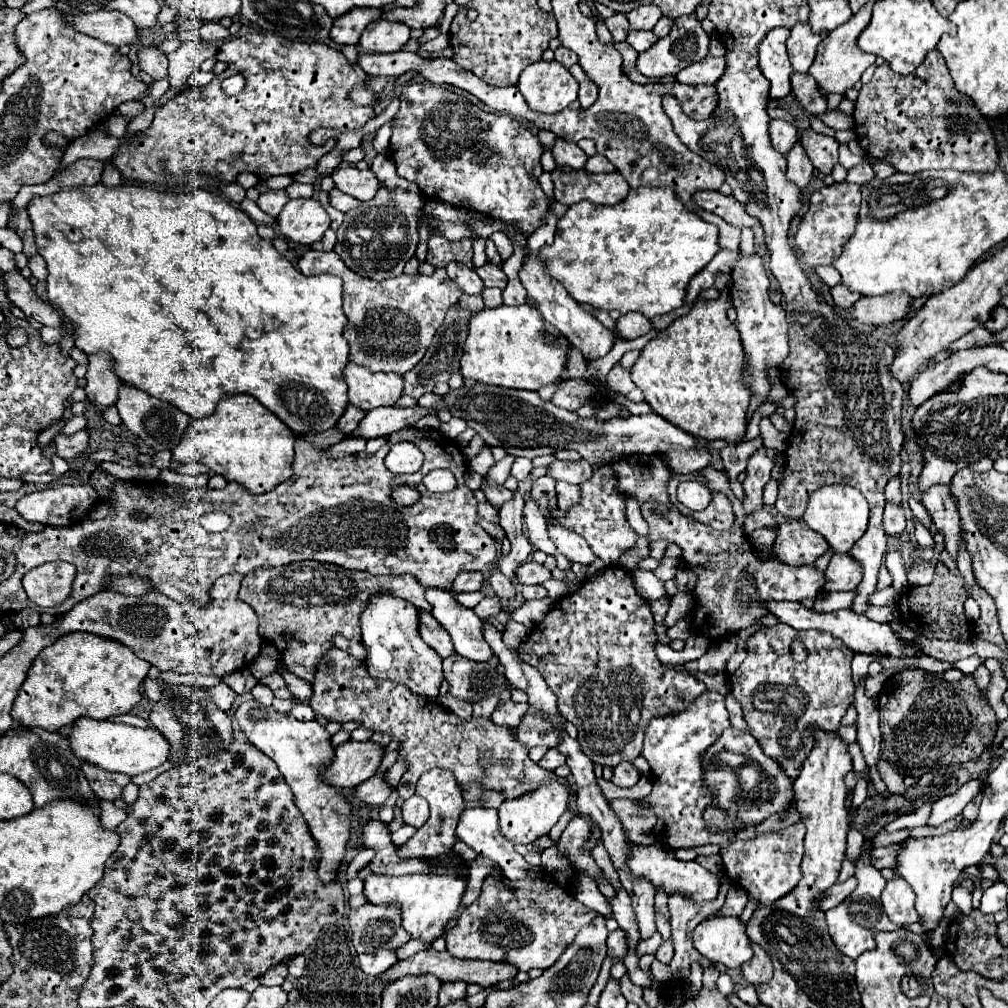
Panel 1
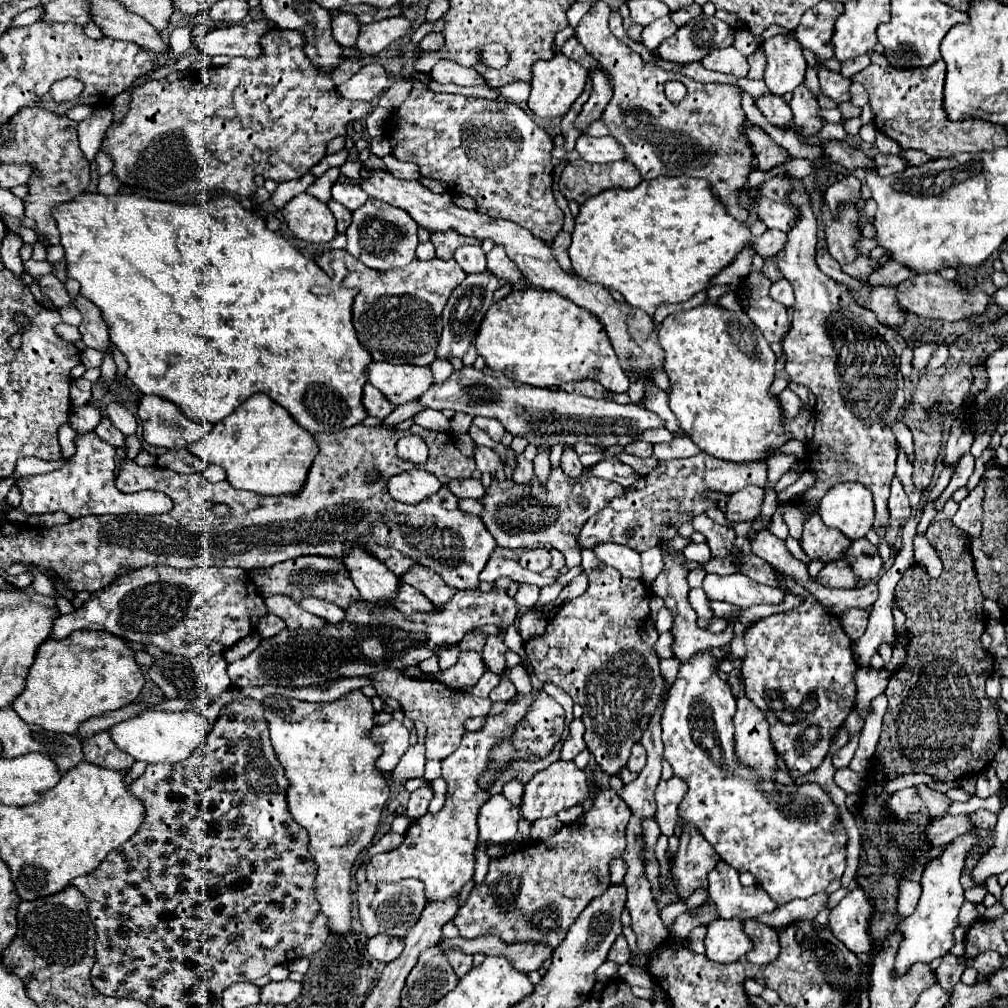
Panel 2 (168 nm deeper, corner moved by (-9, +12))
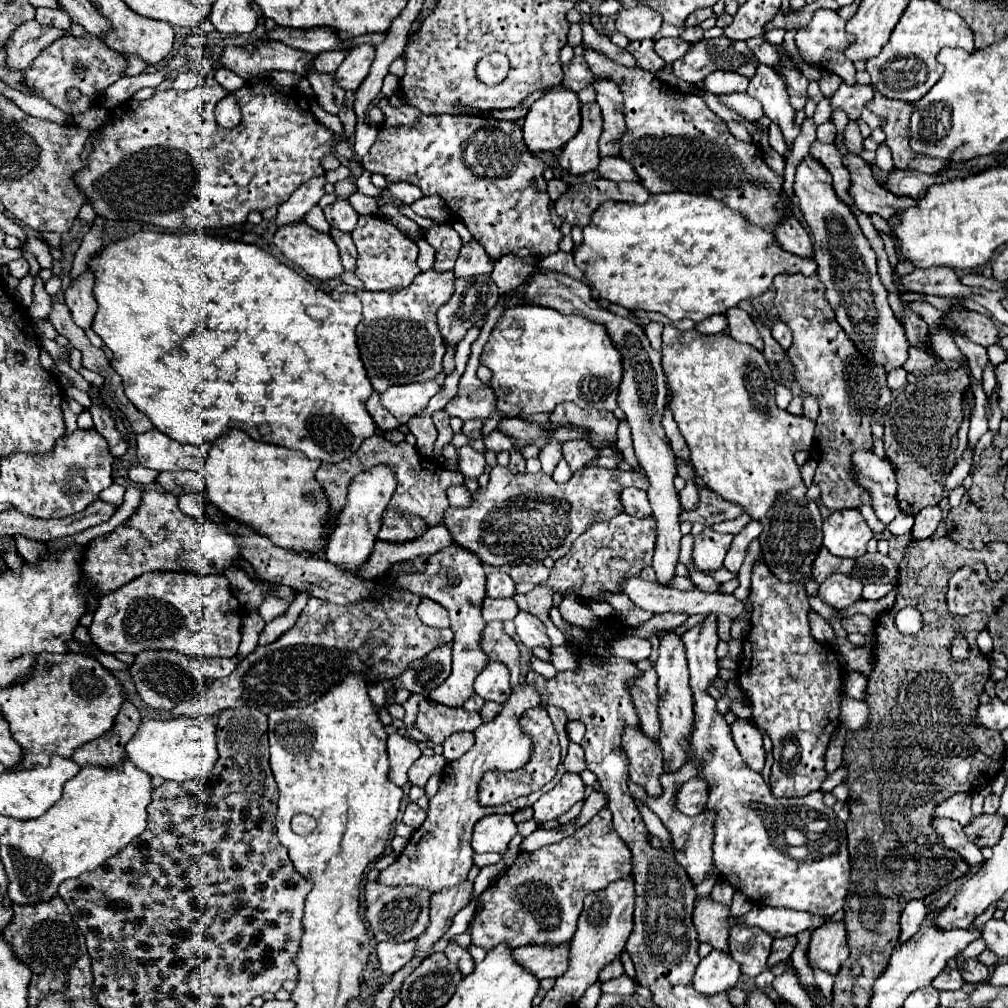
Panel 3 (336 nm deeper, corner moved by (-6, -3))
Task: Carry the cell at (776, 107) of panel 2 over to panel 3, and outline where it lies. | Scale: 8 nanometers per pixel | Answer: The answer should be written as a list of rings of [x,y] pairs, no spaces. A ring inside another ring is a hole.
[[[724,94],[724,96],[720,96],[720,102],[730,106],[732,110],[736,110],[746,120],[760,120],[764,116],[760,102],[748,94]]]

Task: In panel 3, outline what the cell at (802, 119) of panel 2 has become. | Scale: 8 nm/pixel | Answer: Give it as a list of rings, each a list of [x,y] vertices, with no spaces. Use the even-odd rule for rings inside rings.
[[[776,66],[776,70],[784,76],[784,82],[788,86],[788,94],[790,94],[790,102],[794,110],[804,110],[808,96],[806,96],[806,86],[808,86],[808,78],[798,74],[796,70],[788,70],[782,66]]]

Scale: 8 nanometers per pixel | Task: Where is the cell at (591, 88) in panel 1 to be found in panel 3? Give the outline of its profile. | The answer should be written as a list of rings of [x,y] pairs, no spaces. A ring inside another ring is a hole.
[[[584,104],[580,132],[562,148],[562,154],[558,156],[560,166],[566,168],[570,174],[584,174],[594,170],[600,162],[598,154],[600,132],[602,120],[598,104]]]

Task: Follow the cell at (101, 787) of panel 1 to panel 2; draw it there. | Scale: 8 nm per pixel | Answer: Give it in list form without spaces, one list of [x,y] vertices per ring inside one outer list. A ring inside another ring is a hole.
[[[107,731],[95,733],[93,737],[85,739],[83,743],[83,755],[89,763],[95,763],[99,767],[109,767],[115,771],[123,771],[129,769],[135,759],[131,759],[125,751],[121,751],[113,741],[111,735]]]

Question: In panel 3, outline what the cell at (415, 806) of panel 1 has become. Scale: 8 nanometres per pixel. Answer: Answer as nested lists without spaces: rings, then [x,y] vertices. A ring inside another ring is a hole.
[[[410,802],[410,804],[406,806],[406,810],[404,810],[404,818],[402,818],[402,822],[408,824],[408,826],[412,826],[412,828],[416,830],[416,828],[422,826],[424,818],[426,818],[426,812],[424,812],[418,804]]]

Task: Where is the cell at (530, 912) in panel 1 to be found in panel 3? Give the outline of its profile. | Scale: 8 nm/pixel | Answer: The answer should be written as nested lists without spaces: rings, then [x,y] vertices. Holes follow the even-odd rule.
[[[602,808],[586,826],[578,828],[572,836],[548,844],[534,852],[520,852],[514,864],[500,876],[500,880],[486,888],[480,894],[480,912],[476,912],[468,924],[468,932],[472,936],[470,944],[480,946],[484,950],[492,950],[498,944],[506,942],[508,948],[518,948],[526,944],[564,944],[570,942],[576,932],[576,922],[582,912],[584,896],[602,890],[610,882],[622,880],[632,874],[630,852],[624,840],[620,840],[618,832],[612,828],[612,814],[608,808]]]

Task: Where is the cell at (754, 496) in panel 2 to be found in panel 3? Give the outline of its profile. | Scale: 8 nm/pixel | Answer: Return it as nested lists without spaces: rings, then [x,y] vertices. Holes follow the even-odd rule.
[[[706,528],[698,536],[694,536],[694,564],[702,572],[718,570],[722,566],[722,560],[726,556],[726,550],[732,544],[732,534],[722,534]]]

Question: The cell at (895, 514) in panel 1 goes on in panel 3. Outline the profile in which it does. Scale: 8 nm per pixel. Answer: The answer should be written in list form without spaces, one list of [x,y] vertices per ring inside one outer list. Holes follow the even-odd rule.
[[[856,452],[852,456],[852,464],[856,464],[856,480],[870,490],[872,508],[882,524],[890,524],[900,506],[896,504],[896,476],[892,464],[880,460],[874,452]]]

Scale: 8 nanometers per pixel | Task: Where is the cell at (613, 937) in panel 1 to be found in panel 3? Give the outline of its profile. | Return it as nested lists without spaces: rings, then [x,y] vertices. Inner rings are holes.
[[[616,958],[616,960],[612,960],[612,964],[608,964],[608,966],[600,972],[600,980],[606,982],[606,980],[618,978],[618,976],[622,976],[622,974],[624,974],[624,966],[622,966],[622,962]]]

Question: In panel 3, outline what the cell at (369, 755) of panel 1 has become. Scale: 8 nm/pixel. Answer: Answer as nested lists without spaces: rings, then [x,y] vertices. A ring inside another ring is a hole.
[[[390,734],[388,736],[388,760],[390,760],[390,772],[388,780],[392,780],[396,786],[404,786],[408,782],[408,768],[416,758],[420,758],[420,748],[414,740],[400,736],[400,734]]]

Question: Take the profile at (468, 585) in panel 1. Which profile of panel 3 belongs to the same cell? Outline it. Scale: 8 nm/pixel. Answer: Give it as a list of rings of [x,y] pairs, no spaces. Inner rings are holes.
[[[494,570],[486,576],[486,596],[490,598],[514,598],[516,586],[514,580],[504,570]]]

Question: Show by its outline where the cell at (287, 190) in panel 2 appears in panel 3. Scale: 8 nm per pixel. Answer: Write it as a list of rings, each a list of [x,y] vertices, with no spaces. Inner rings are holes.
[[[314,178],[304,182],[284,204],[278,206],[278,214],[276,214],[277,227],[288,222],[296,222],[302,220],[304,214],[316,206],[320,202],[320,198],[324,196],[324,178]]]

